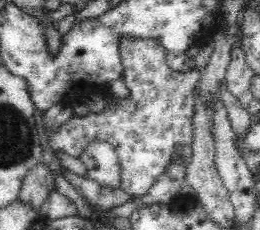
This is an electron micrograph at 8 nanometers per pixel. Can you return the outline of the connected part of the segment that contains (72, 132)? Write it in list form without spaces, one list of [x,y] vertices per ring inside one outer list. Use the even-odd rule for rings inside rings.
[[[125,34],[119,38],[117,48],[124,69],[122,78],[131,91],[131,98],[117,99],[118,105],[107,105],[100,114],[90,112],[85,117],[74,116],[55,131],[47,129],[47,123],[43,120],[43,134],[54,151],[78,158],[91,142],[108,142],[119,161],[120,190],[137,199],[147,195],[177,152],[189,162],[193,99],[199,77],[196,73],[186,75],[172,70],[163,47],[151,38]]]

